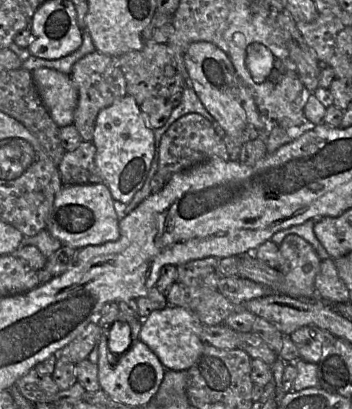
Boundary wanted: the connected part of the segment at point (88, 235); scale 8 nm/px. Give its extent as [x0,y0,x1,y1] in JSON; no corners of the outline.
[46,183,119,250]

